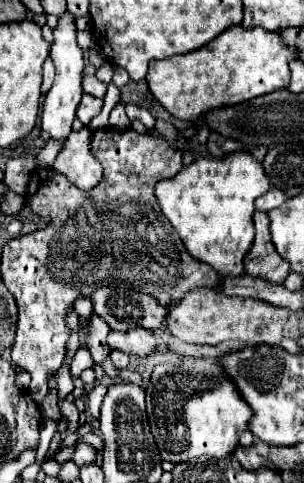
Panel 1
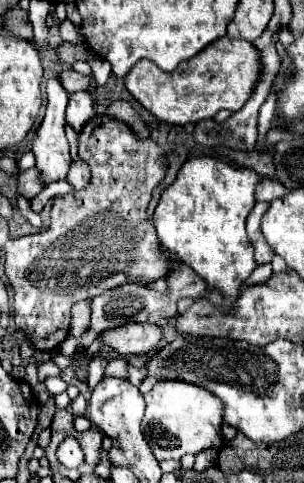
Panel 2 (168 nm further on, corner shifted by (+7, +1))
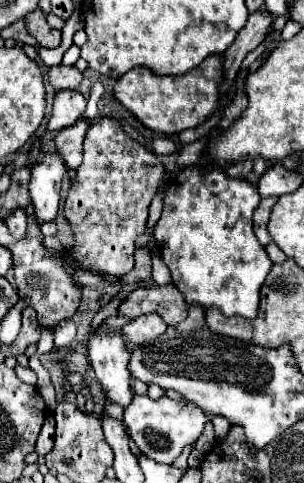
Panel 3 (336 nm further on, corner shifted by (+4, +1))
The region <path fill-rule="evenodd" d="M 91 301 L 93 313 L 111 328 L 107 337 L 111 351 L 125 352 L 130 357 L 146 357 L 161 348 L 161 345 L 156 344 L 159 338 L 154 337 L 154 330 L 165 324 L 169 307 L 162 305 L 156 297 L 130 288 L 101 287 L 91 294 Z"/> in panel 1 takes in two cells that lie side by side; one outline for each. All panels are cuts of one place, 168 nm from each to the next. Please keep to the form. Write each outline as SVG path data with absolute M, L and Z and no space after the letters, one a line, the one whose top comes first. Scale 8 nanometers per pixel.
M101 287L91 294L93 313L100 316L111 330L128 331L134 328L158 330L167 320L169 307L162 305L156 297L123 287Z
M134 328L128 331L110 330L107 344L111 351L125 352L126 355L146 357L161 345L156 344L159 338L154 337L154 331L146 328Z

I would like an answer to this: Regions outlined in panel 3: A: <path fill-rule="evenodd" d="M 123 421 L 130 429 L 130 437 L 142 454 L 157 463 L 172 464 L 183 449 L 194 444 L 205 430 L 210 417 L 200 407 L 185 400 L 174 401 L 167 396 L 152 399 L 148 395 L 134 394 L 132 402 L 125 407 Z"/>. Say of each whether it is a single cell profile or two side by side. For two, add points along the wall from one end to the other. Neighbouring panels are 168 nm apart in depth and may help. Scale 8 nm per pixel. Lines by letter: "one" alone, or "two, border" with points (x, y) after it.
A: one

